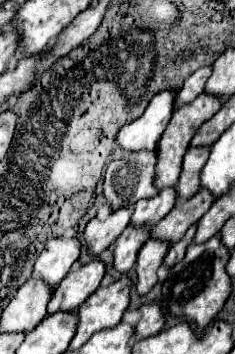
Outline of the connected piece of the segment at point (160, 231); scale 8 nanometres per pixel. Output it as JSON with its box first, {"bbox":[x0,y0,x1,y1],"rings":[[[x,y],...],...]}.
{"bbox":[152,187,216,243],"rings":[[[204,187],[190,199],[178,199],[174,209],[152,227],[152,237],[176,243],[188,231],[188,227],[210,209],[214,199],[216,197]]]}

